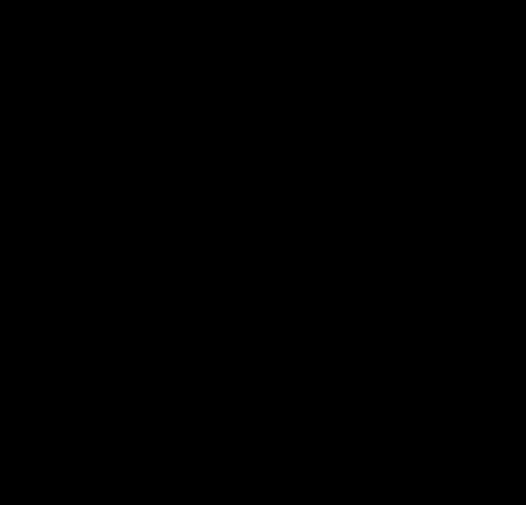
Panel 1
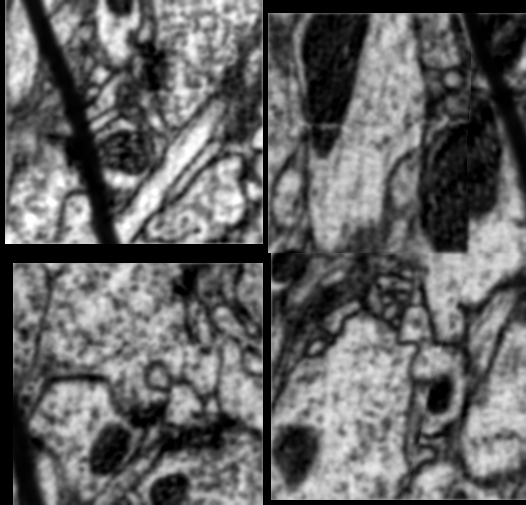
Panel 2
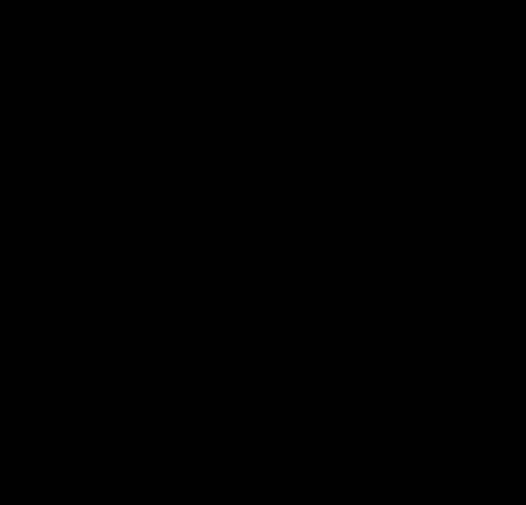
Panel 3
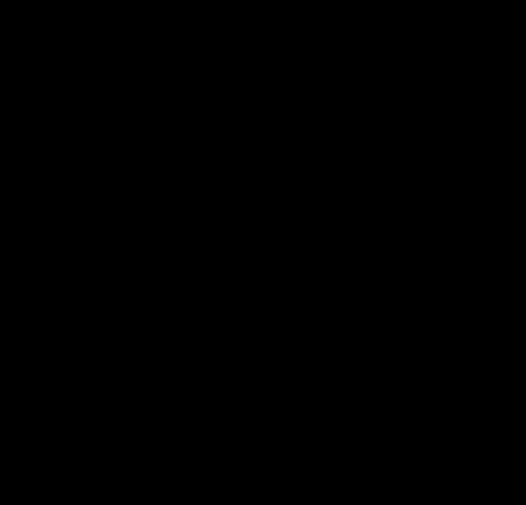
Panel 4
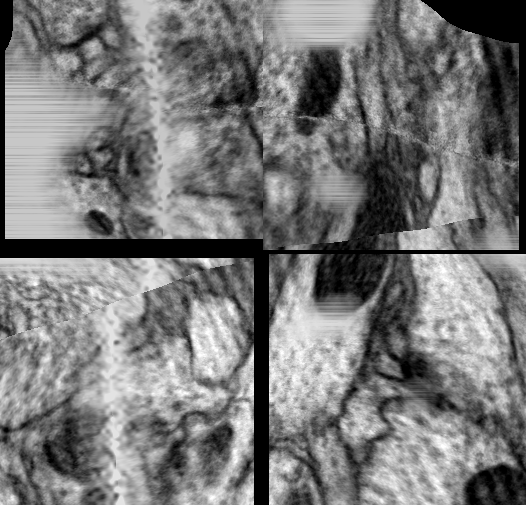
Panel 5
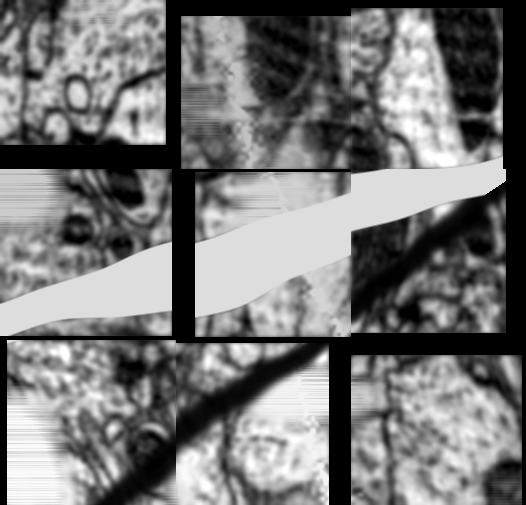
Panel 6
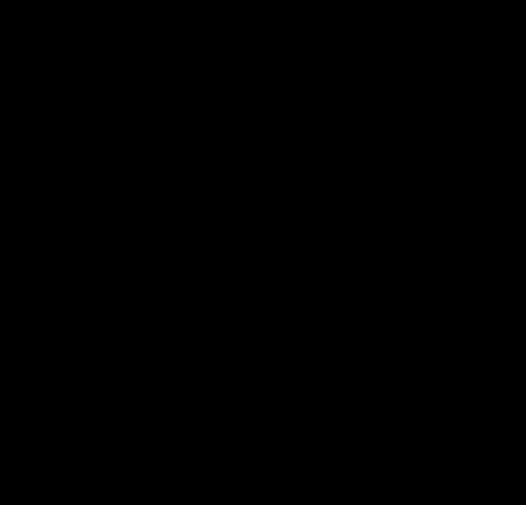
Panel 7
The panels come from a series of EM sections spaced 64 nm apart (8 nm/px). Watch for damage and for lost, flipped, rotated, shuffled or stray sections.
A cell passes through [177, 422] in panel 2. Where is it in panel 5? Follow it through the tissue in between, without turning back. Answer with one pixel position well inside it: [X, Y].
[98, 139]

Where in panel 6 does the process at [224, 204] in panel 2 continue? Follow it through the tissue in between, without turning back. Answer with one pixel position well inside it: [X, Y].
[79, 504]

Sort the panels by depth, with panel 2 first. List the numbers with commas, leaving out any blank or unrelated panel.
2, 6, 5

